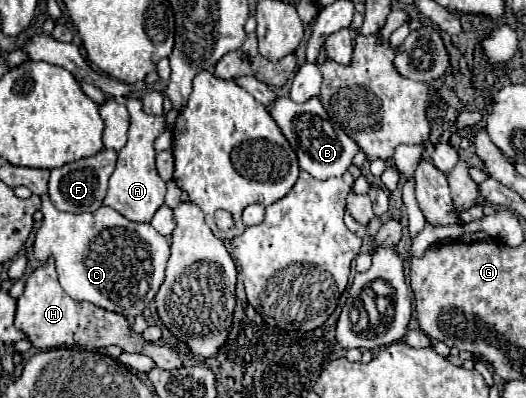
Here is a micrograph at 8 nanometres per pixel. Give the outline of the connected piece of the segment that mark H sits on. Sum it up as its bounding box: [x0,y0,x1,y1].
[16,259,182,369]

